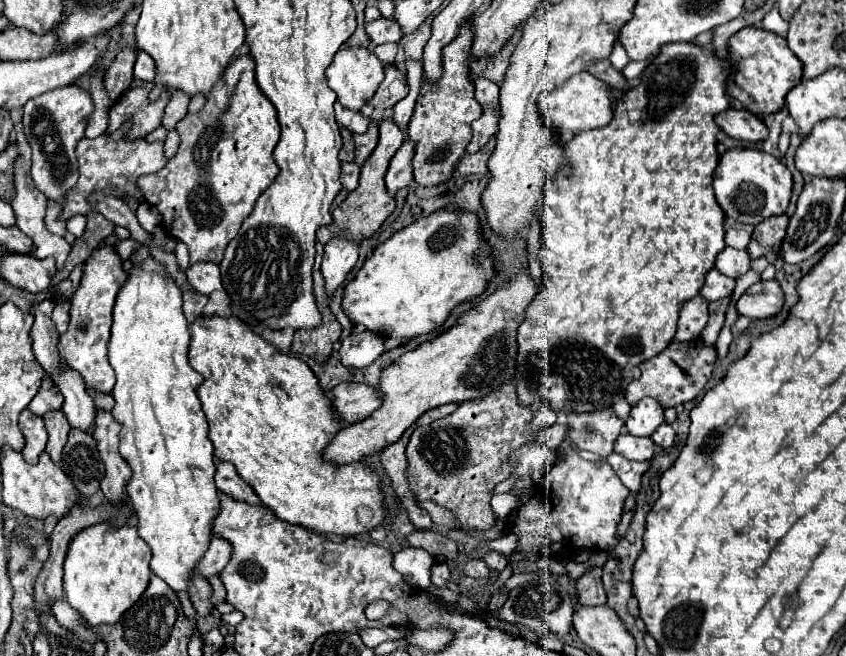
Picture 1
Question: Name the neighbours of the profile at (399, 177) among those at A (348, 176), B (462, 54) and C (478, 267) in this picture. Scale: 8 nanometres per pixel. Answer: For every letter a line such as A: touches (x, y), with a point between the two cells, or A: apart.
A: apart
B: touches (412, 156)
C: apart

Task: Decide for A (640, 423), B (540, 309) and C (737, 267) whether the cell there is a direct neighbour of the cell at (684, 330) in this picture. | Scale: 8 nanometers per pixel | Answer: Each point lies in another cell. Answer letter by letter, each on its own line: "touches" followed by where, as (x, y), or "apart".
A: apart
B: touches (679, 313)
C: apart

